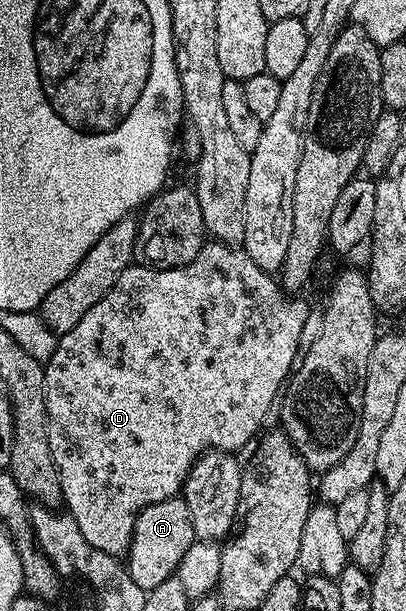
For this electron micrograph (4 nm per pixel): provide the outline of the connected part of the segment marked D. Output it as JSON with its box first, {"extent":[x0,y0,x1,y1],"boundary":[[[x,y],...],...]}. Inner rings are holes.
{"extent":[44,242,308,557],"boundary":[[[208,242],[189,264],[181,268],[150,268],[133,263],[122,270],[109,292],[87,310],[72,330],[57,339],[54,354],[44,364],[48,445],[60,479],[63,507],[74,518],[74,522],[78,522],[78,530],[82,530],[82,538],[86,538],[90,546],[110,556],[123,557],[132,541],[137,514],[146,506],[154,506],[154,502],[181,495],[184,483],[198,457],[213,450],[236,454],[239,453],[239,448],[247,449],[257,439],[258,433],[265,427],[263,424],[268,411],[271,408],[273,411],[302,352],[300,335],[303,334],[304,323],[308,320],[308,304],[300,299],[304,298],[293,298],[285,292],[269,273],[254,263],[254,258],[250,258],[250,254],[246,254],[243,247]]]}

